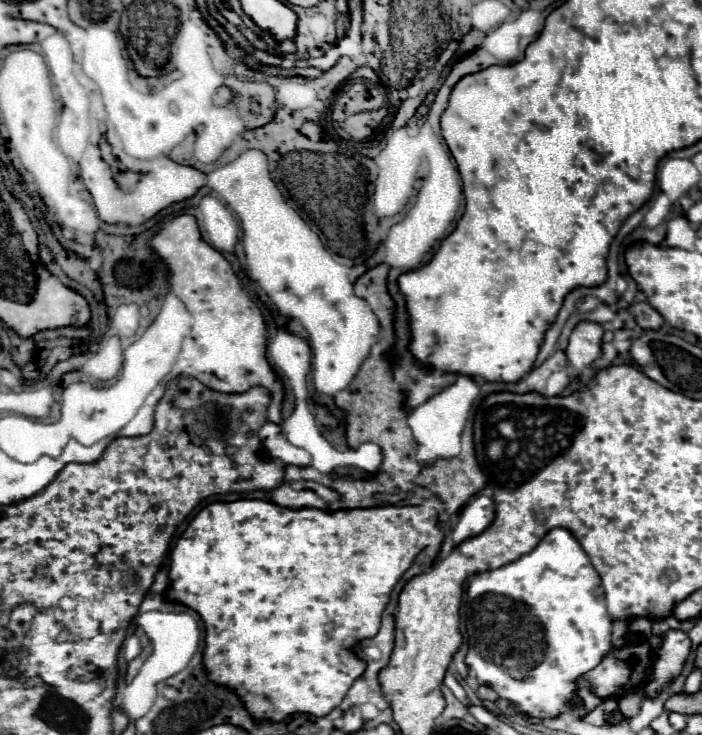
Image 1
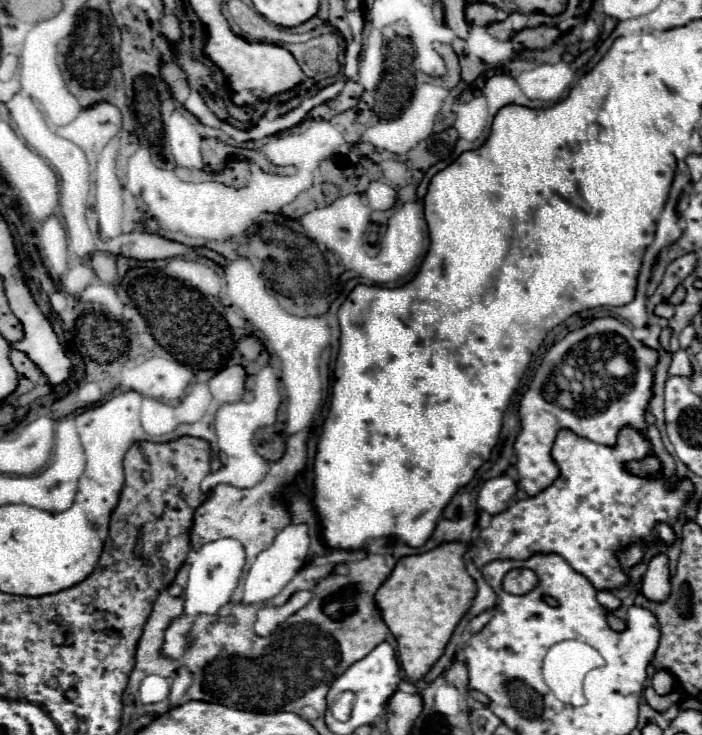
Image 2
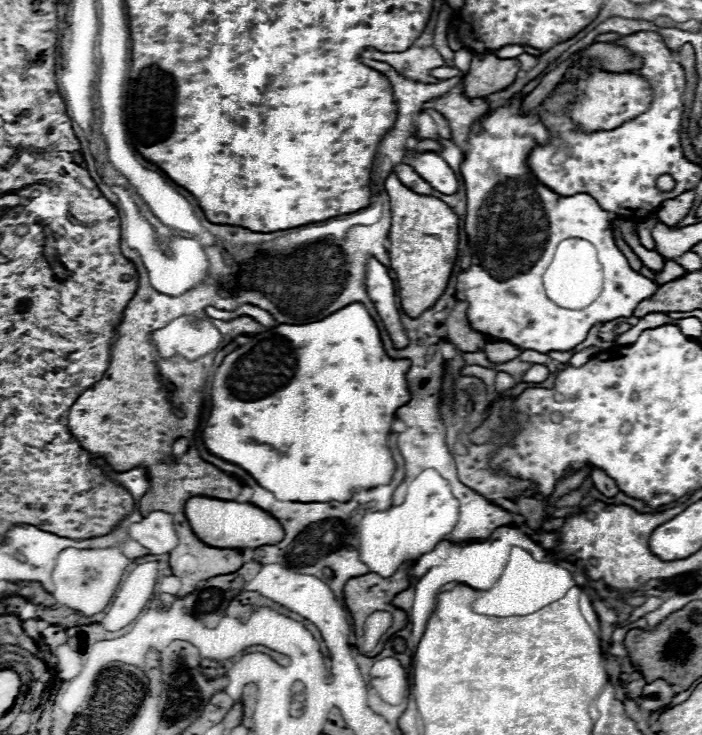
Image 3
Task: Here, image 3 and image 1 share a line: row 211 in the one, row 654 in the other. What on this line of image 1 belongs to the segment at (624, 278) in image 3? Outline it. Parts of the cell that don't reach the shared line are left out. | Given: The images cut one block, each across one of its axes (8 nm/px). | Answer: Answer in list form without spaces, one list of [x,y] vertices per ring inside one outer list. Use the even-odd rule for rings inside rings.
[[[552,528],[540,542],[538,546],[524,554],[522,558],[502,566],[502,568],[496,568],[496,570],[486,570],[486,572],[480,572],[480,574],[474,574],[470,578],[470,584],[468,584],[468,600],[472,604],[472,614],[474,614],[474,624],[470,626],[468,630],[468,654],[466,654],[466,664],[476,672],[476,680],[480,684],[486,684],[490,688],[496,690],[498,698],[510,702],[514,708],[518,708],[520,712],[532,716],[532,718],[548,718],[548,716],[556,716],[560,712],[566,712],[570,710],[568,708],[568,698],[572,696],[572,692],[576,690],[576,680],[592,670],[612,648],[612,620],[608,616],[608,610],[606,610],[606,604],[604,604],[604,588],[600,584],[600,576],[596,572],[596,568],[592,568],[592,562],[588,560],[586,552],[582,550],[582,546],[576,542],[576,538],[566,530],[566,528]]]

